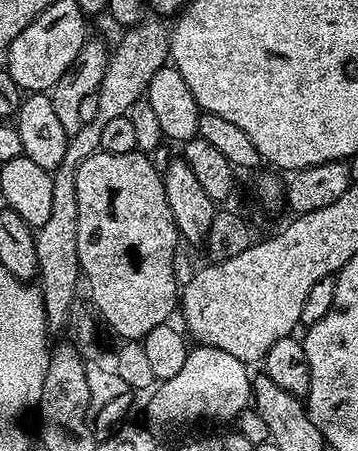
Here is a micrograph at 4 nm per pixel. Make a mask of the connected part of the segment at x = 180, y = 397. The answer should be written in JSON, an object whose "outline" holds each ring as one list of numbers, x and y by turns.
{"outline":[[197,345,190,348,183,368,174,378,160,382,147,403,147,422,154,430,161,427,173,427,185,423,193,423,201,419,213,421,233,421,238,414,250,406,252,402,252,378,247,371,246,362,236,359,222,348,210,345]]}

